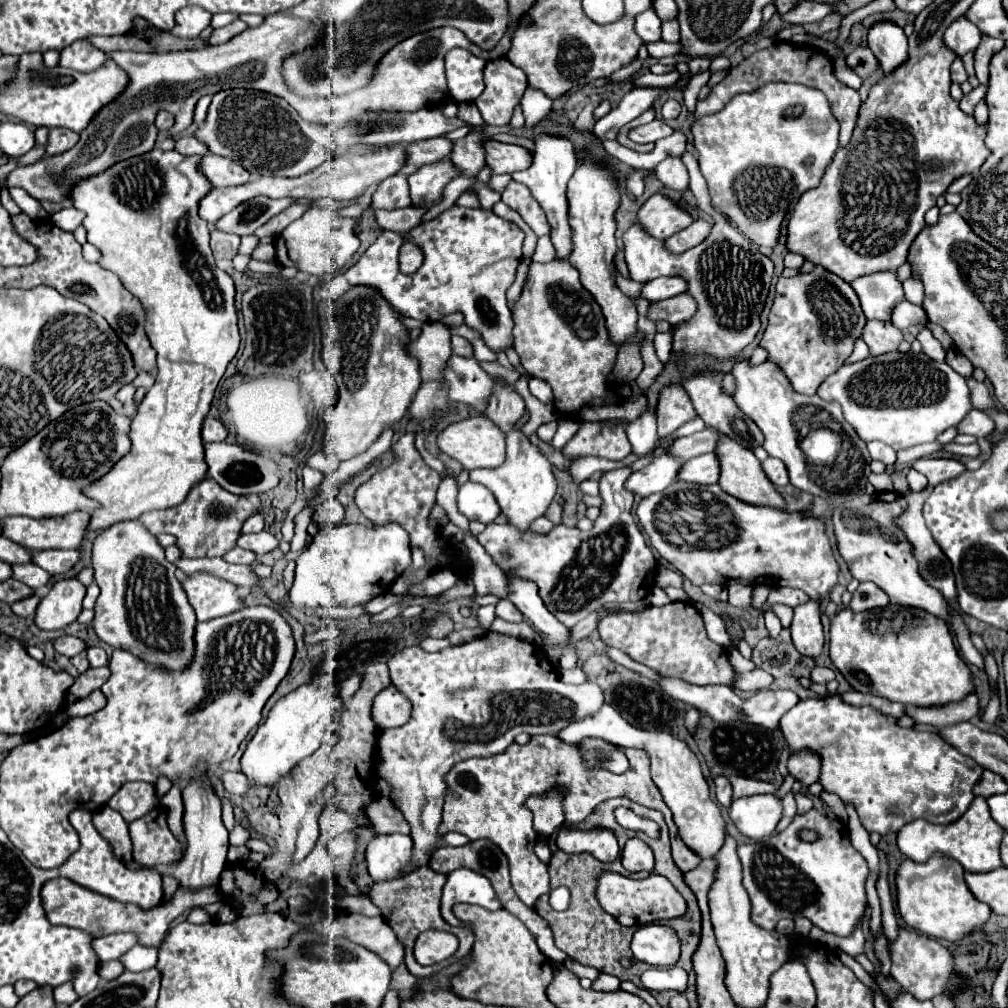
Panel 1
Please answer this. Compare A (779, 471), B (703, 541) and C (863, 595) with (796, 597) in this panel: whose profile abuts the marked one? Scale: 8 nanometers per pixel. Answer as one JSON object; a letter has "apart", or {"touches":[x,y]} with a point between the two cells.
{"A":"apart","B":{"touches":[793,588]},"C":"apart"}

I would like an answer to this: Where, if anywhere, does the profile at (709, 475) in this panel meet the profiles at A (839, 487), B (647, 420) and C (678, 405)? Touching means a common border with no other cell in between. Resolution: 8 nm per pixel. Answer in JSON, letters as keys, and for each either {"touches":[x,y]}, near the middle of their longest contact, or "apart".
{"A":"apart","B":"apart","C":"apart"}

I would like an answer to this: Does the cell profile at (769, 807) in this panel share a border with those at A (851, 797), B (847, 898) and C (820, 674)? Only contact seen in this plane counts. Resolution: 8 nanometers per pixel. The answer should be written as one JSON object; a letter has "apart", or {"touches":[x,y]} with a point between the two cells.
{"A":"apart","B":{"touches":[764,837]},"C":"apart"}

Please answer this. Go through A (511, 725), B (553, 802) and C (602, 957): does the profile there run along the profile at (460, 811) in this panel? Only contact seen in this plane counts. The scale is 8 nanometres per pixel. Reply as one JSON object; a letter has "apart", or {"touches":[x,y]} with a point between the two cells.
{"A":{"touches":[446,782]},"B":{"touches":[543,794]},"C":{"touches":[549,877]}}

